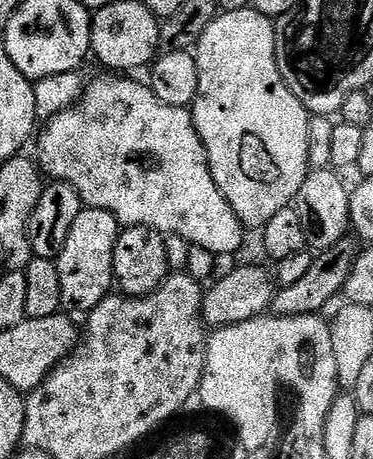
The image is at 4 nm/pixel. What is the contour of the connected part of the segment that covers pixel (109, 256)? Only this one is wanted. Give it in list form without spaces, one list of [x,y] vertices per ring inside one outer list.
[[[82,207],[67,242],[56,258],[62,277],[62,303],[66,309],[88,314],[114,291],[113,255],[117,252],[121,230],[123,224],[116,213],[105,208]]]

